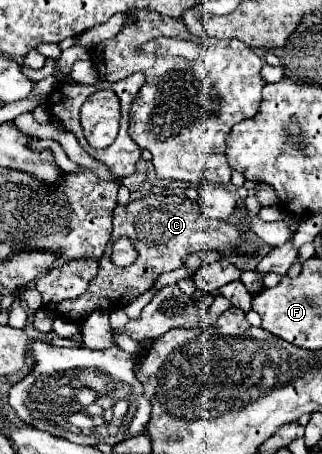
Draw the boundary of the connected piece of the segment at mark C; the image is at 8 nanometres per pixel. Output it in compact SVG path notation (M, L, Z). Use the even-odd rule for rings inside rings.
M148 194L148 196L142 196L142 198L132 200L128 204L118 204L114 208L114 214L112 214L112 224L114 224L112 238L108 242L104 256L100 258L98 274L90 280L88 290L82 296L68 300L68 302L60 302L56 306L56 310L66 320L82 322L96 310L110 312L110 310L124 308L130 304L130 300L134 300L136 296L140 296L142 292L152 288L160 274L170 272L174 268L180 268L190 254L202 252L202 250L226 252L226 248L234 248L234 244L248 240L244 230L240 230L236 226L228 226L226 222L206 218L198 210L198 202L192 202L192 200L182 198L182 196ZM122 236L130 238L130 242L134 244L134 248L138 252L136 262L132 266L126 266L126 268L116 266L110 258L114 242Z

